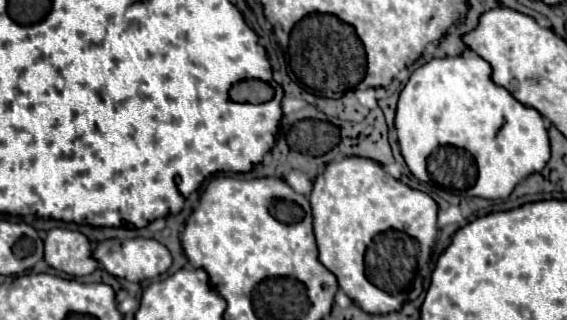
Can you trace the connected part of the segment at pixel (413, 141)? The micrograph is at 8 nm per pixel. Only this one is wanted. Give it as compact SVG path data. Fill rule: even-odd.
M443 57L431 59L421 65L409 77L403 87L397 113L395 113L397 141L401 155L409 171L423 183L441 179L441 187L449 193L483 197L483 199L507 199L515 185L531 173L537 173L549 161L549 135L543 117L533 107L525 107L511 97L511 93L491 81L491 65L479 57ZM439 149L439 169L429 169L429 157Z

